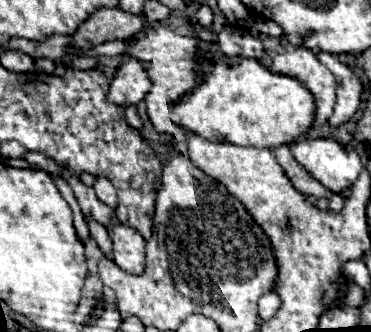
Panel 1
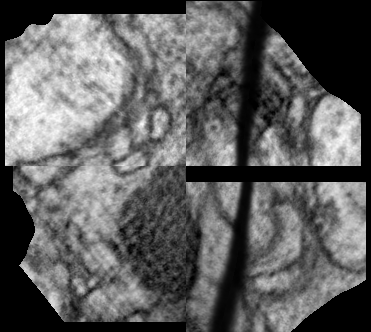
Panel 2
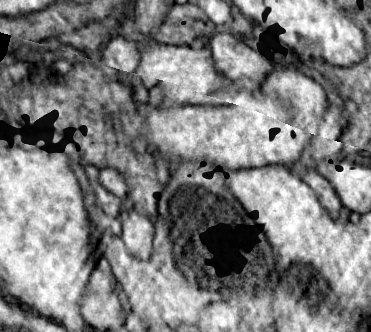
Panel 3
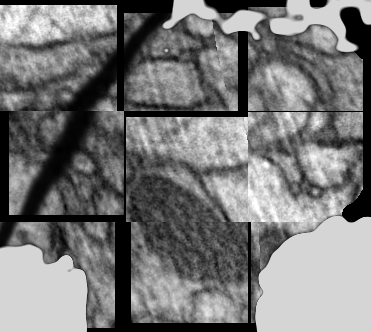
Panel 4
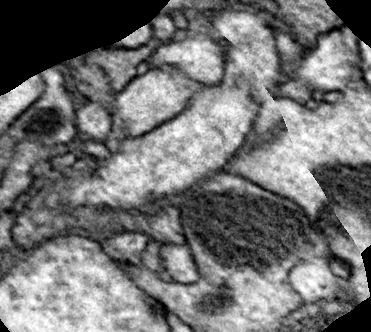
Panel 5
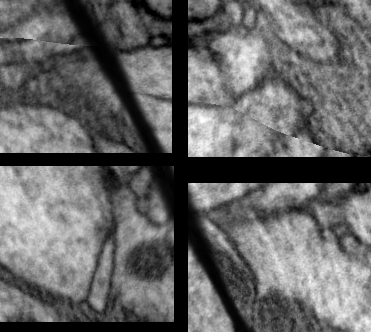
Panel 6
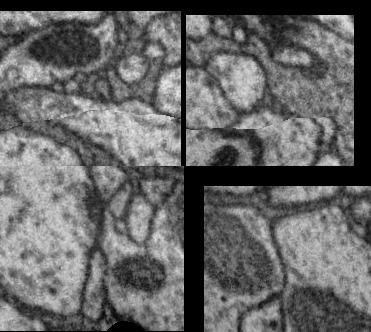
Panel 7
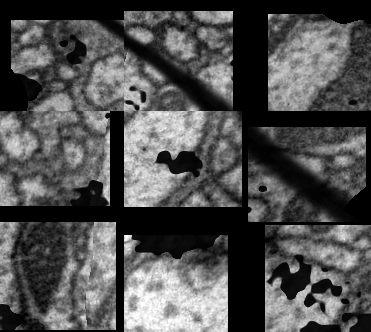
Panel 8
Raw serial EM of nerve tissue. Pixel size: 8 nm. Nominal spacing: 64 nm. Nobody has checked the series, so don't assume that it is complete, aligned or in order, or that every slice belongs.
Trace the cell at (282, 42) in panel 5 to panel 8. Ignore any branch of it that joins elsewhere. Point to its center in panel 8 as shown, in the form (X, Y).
(181, 44)

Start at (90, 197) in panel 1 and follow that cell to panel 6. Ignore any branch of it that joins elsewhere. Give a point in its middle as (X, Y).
(142, 181)

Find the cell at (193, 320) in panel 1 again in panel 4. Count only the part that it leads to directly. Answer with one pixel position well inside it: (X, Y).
(215, 311)

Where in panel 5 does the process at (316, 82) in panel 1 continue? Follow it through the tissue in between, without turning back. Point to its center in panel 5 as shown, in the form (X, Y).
(245, 34)

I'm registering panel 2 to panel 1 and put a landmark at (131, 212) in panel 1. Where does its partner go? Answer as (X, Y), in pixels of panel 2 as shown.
(159, 154)

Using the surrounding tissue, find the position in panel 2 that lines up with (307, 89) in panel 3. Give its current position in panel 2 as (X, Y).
(292, 241)

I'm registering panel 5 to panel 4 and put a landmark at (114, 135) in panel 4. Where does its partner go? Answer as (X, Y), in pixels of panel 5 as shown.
(142, 201)

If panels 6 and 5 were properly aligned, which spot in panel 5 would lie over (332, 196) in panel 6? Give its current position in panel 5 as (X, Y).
(293, 72)

